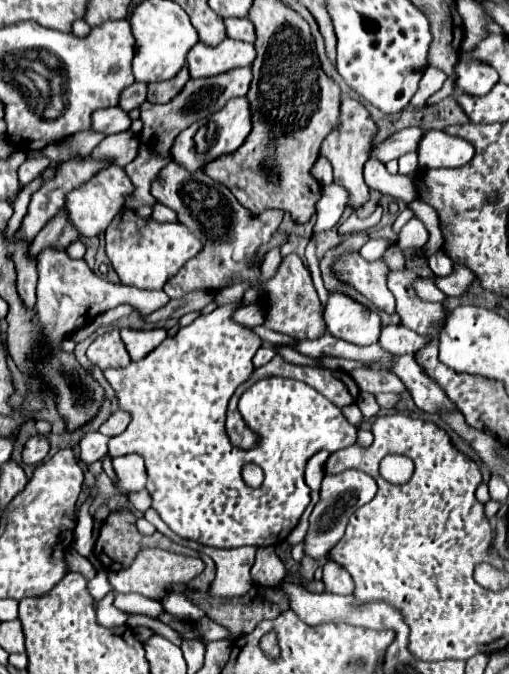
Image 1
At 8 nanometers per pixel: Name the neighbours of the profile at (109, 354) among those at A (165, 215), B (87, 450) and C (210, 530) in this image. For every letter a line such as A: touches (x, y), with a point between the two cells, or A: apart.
A: apart
B: apart
C: touches (117, 367)

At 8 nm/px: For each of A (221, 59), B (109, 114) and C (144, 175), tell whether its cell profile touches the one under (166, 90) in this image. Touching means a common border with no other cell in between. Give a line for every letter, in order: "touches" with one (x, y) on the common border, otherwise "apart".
A: touches (188, 71)
B: apart
C: touches (169, 99)

